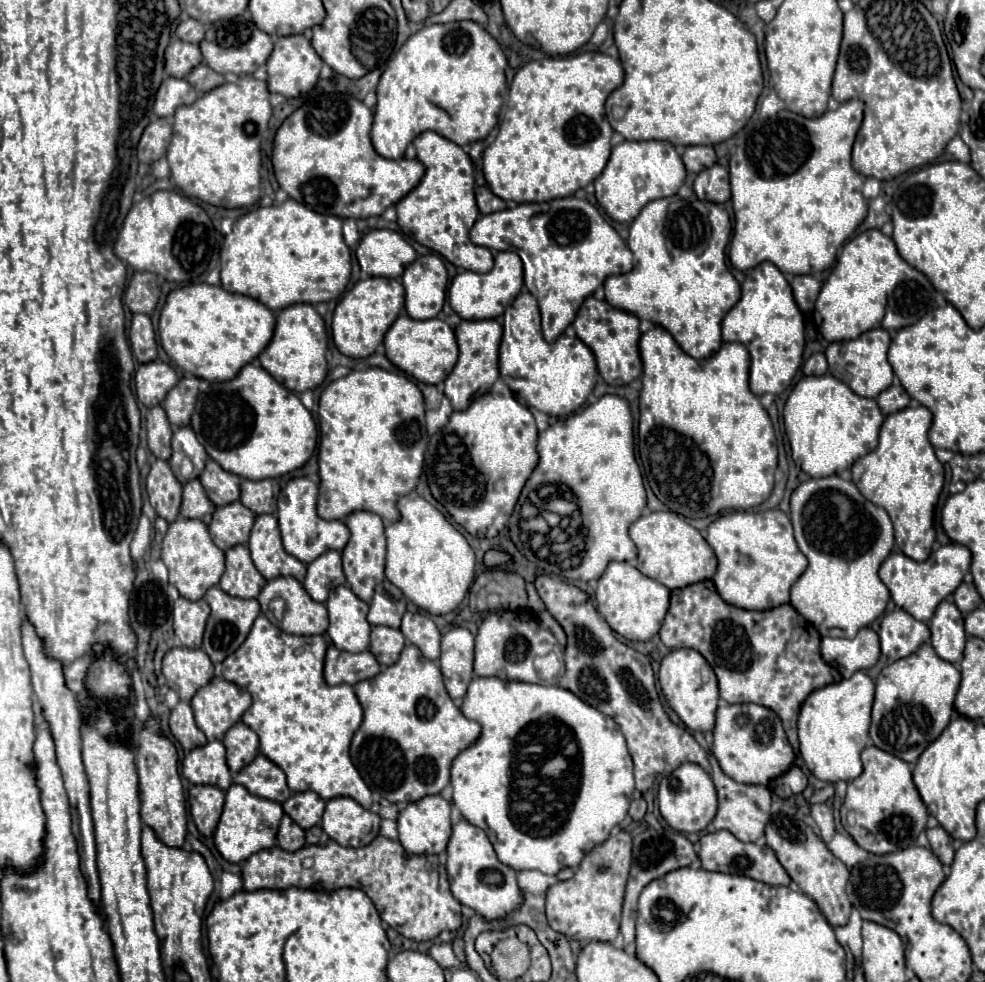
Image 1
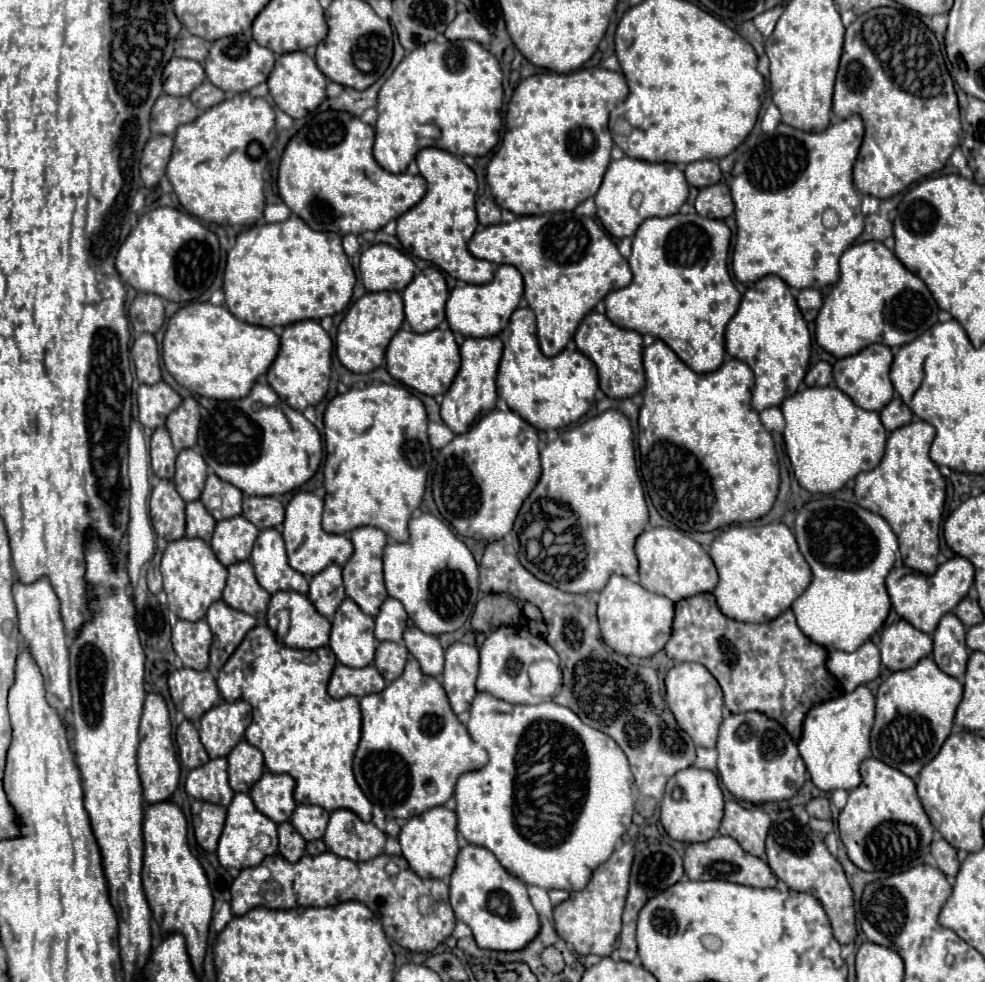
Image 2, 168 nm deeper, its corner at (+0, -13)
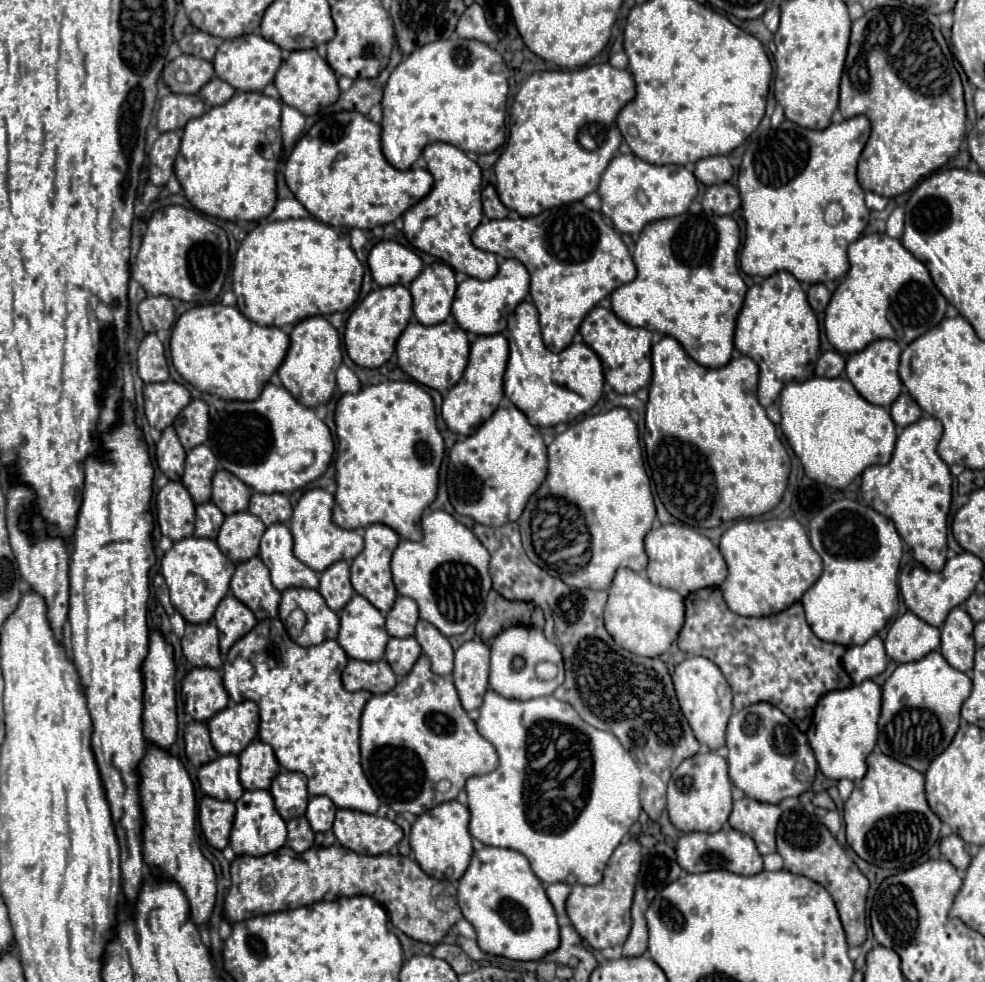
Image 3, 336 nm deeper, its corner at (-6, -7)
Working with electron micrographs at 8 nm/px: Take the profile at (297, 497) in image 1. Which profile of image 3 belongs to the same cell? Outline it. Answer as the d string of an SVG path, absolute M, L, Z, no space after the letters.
M310 489L294 507L292 515L292 535L294 535L294 555L306 563L310 569L322 573L336 561L352 561L364 547L364 539L350 529L342 529L332 521L334 497L324 489Z

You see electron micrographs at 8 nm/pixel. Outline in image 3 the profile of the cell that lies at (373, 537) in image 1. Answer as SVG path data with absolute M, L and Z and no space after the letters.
M374 523L368 525L364 529L364 551L352 561L350 566L350 581L352 587L356 589L356 593L360 593L362 597L366 597L374 607L378 607L382 613L388 613L394 599L396 599L396 587L392 583L392 575L390 575L390 557L398 545L398 535L394 529L382 525L382 523Z

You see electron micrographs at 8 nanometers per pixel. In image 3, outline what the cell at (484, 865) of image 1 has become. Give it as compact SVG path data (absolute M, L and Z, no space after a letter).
M482 847L474 851L470 867L458 885L462 915L474 925L482 951L516 961L540 959L558 947L558 923L554 907L540 879L528 869L528 859L512 849Z

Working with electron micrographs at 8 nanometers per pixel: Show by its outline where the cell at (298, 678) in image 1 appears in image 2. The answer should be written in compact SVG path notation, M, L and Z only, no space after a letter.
M256 625L238 645L236 653L224 663L218 675L218 689L226 701L244 699L252 705L254 719L246 729L246 741L262 751L264 763L272 773L286 773L294 777L296 791L294 797L298 803L320 805L326 811L348 809L356 813L362 821L372 821L372 803L366 799L358 787L352 773L352 759L360 741L362 715L356 697L332 699L328 695L328 681L336 667L336 655L328 647L314 651L302 651L286 647L278 641L274 631L268 625Z

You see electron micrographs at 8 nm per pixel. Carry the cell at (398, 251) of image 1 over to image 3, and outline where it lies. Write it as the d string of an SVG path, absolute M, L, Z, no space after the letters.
M380 241L368 255L368 267L378 285L408 287L420 275L422 259L396 241Z

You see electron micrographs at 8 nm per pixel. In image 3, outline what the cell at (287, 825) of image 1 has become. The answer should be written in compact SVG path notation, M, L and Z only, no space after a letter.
M306 817L290 819L288 821L288 847L292 847L296 853L304 853L314 845L314 831L310 829L310 823Z

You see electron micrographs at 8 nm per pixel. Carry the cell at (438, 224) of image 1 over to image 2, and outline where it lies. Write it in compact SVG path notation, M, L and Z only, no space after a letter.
M438 147L420 149L416 155L420 175L428 181L424 199L397 219L396 236L402 247L420 259L426 259L446 271L450 277L464 283L488 283L494 277L490 261L476 259L468 253L468 241L478 227L476 219L476 175L458 157Z

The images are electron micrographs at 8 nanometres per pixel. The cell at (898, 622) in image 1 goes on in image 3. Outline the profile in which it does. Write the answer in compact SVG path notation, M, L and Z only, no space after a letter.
M912 611L898 617L888 629L886 653L896 663L918 661L940 645L940 629L918 619Z

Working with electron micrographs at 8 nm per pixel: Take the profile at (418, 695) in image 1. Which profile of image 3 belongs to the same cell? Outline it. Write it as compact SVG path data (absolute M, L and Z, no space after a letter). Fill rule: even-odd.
M424 655L418 657L412 671L404 675L392 691L370 697L360 721L360 749L364 775L368 777L378 799L390 805L396 813L410 811L420 815L444 801L452 801L464 789L468 777L490 773L498 765L496 749L476 731L474 721L462 709L452 679L432 673L430 661ZM442 781L448 781L446 791L440 791Z

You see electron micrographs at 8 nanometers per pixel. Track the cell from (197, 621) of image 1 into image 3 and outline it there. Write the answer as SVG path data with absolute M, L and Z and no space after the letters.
M186 623L182 653L194 667L220 669L222 659L218 651L218 629L212 623Z

